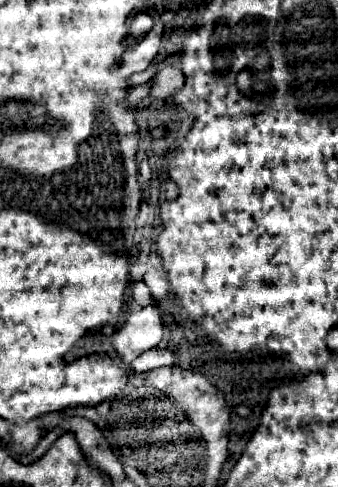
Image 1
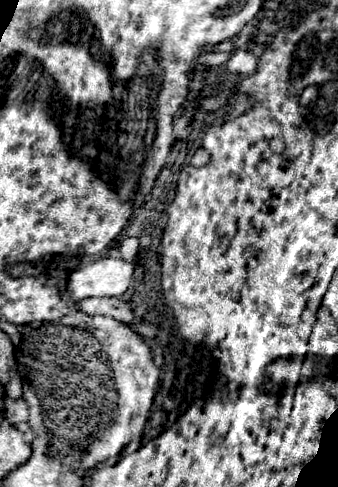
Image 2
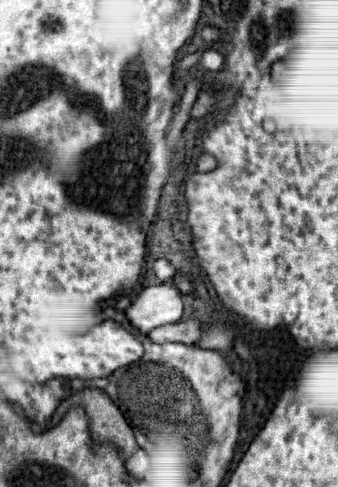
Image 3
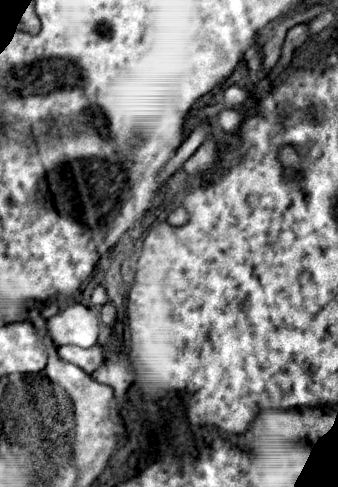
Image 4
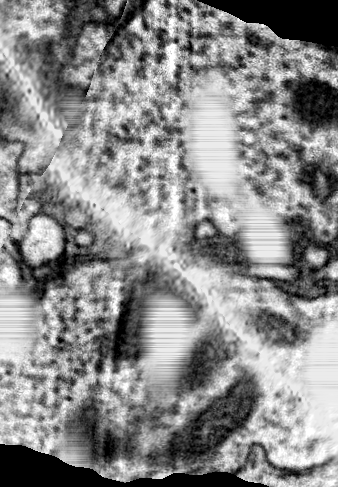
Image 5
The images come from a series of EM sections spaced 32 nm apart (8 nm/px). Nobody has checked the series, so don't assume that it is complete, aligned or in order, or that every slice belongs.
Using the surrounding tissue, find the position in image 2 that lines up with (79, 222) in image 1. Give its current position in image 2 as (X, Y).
(98, 159)

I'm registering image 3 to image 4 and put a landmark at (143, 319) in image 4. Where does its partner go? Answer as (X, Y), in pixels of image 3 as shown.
(221, 270)

